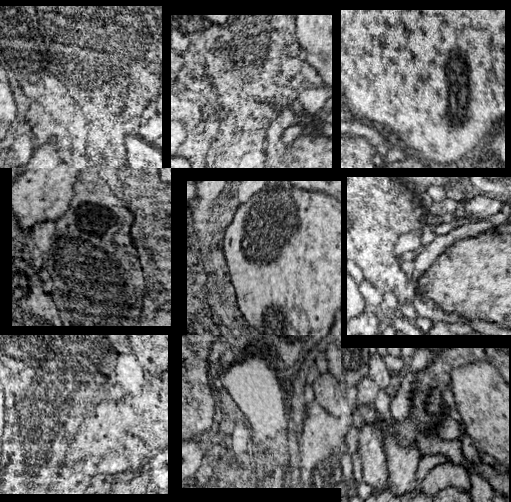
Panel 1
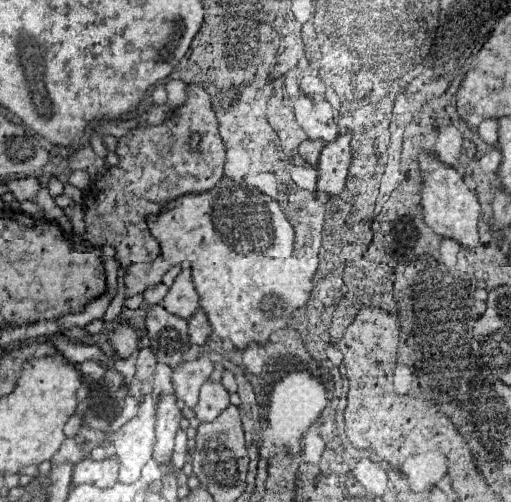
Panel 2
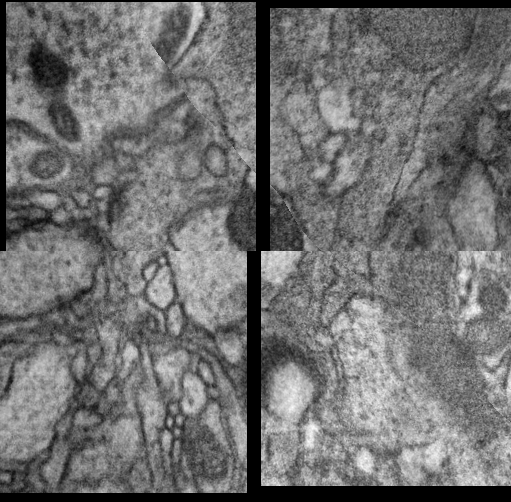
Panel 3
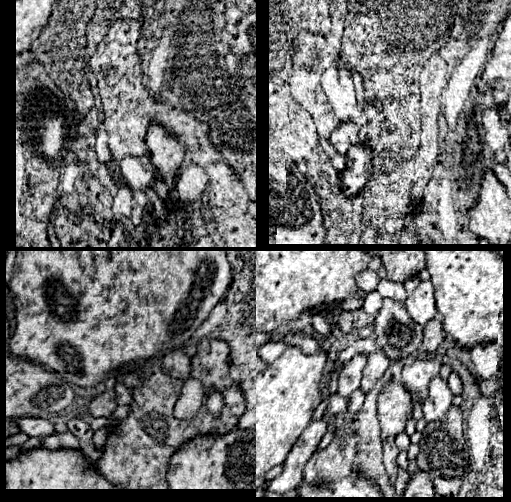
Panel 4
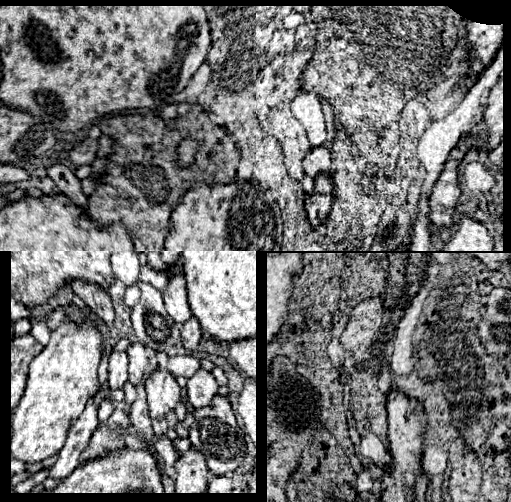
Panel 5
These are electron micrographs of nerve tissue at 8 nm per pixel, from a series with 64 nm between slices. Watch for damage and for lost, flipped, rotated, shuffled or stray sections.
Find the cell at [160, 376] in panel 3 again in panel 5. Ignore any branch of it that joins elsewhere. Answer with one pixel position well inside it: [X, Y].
[180, 365]

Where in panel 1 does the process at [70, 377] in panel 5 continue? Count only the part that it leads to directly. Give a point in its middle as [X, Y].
[501, 422]

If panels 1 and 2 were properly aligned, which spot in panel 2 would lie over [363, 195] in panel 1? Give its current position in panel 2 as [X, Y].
[140, 197]

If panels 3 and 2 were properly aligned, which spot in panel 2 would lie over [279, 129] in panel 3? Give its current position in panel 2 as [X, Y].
[261, 132]

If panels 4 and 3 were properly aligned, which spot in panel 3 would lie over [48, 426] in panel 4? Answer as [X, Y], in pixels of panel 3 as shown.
[52, 197]

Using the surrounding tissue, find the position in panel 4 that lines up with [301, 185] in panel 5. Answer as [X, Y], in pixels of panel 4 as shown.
[332, 164]

